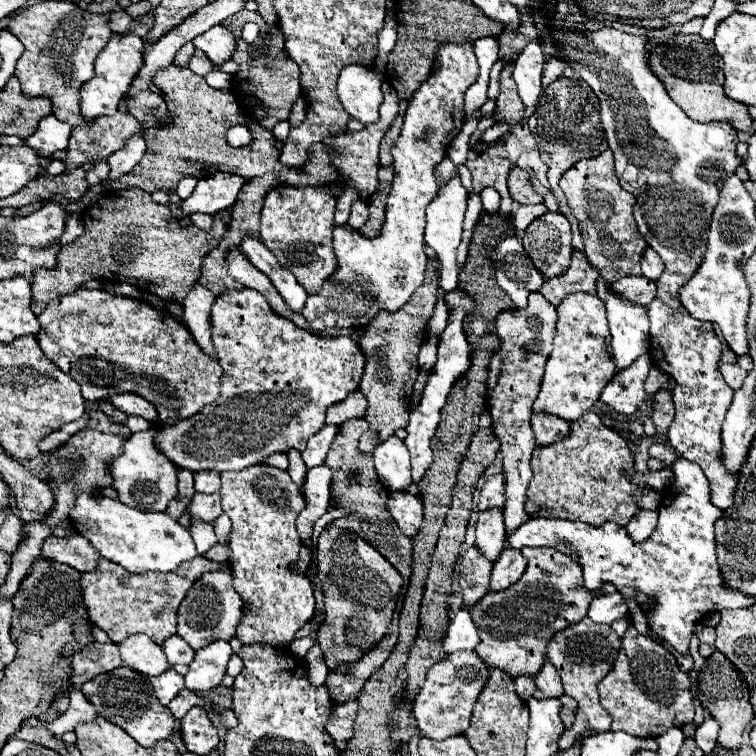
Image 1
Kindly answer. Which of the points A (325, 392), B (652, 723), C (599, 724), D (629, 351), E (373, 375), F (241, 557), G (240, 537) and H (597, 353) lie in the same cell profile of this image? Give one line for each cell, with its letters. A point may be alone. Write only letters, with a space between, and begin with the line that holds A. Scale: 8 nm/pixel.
A
B
C
D
E
F G
H

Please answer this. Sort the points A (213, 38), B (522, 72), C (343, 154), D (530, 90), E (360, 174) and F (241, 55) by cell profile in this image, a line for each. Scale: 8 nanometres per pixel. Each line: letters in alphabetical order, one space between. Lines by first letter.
A
B D
C E
F

